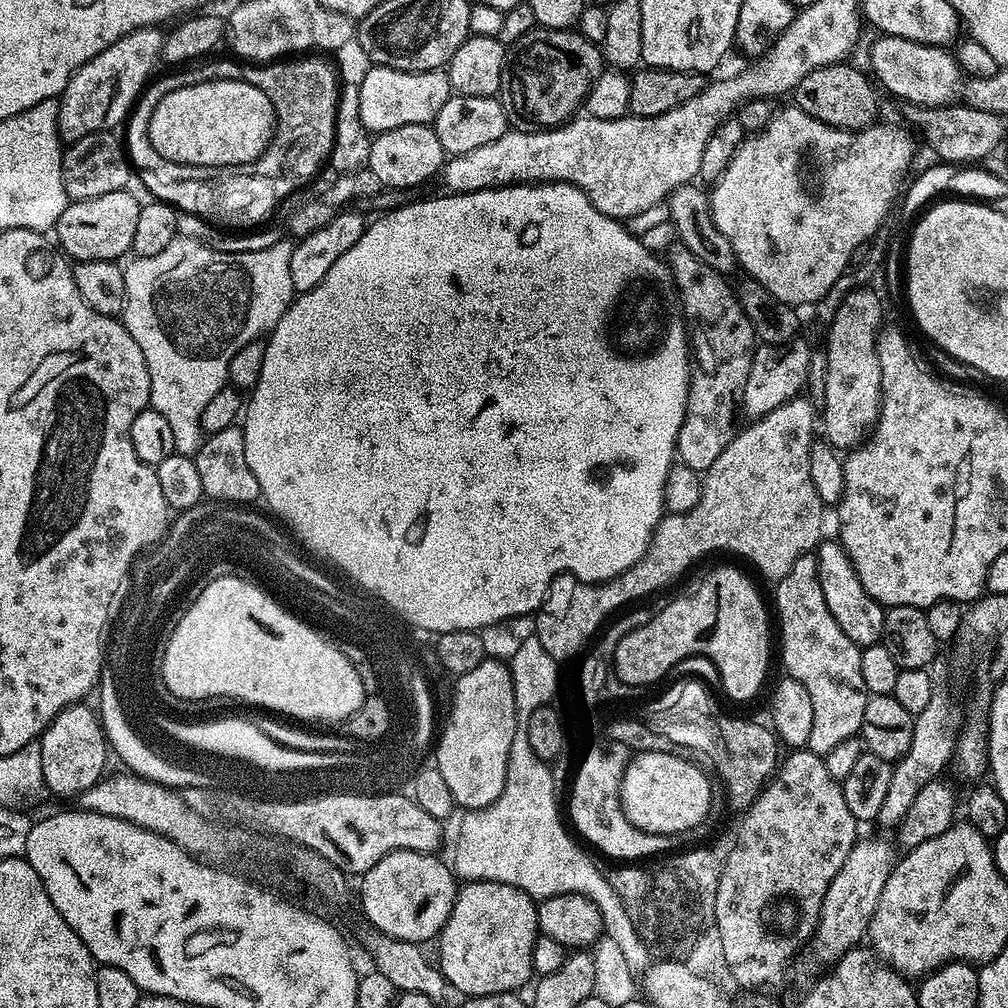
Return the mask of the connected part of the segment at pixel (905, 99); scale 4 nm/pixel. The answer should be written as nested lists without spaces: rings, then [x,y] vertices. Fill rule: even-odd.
[[[881,35],[872,46],[870,72],[883,91],[885,88],[905,105],[936,108],[955,105],[962,96],[962,69],[947,47],[924,45],[922,42],[907,41],[902,37]]]

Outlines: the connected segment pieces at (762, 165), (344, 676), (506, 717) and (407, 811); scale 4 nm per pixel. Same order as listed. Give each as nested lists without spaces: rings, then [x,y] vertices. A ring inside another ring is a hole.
[[[789,106],[789,108],[782,109],[781,112],[779,109],[763,128],[745,135],[736,152],[728,159],[728,165],[725,166],[724,172],[717,177],[710,188],[712,221],[716,223],[718,230],[722,230],[722,234],[726,234],[732,247],[735,263],[739,267],[741,264],[748,271],[745,273],[751,279],[766,286],[766,290],[770,290],[770,294],[774,294],[774,298],[778,298],[784,304],[815,305],[816,301],[824,297],[826,290],[830,290],[830,286],[834,286],[834,282],[838,282],[840,275],[849,271],[850,265],[853,263],[852,251],[859,244],[867,245],[871,241],[872,235],[878,230],[880,223],[889,219],[891,212],[888,211],[891,210],[895,200],[897,203],[898,193],[905,183],[904,175],[907,174],[908,167],[912,164],[912,140],[908,137],[907,130],[909,131],[909,129],[904,128],[895,128],[892,124],[877,122],[870,128],[860,129],[859,132],[849,132],[842,128],[832,128],[829,124],[823,124],[821,120],[816,120],[810,114],[806,114],[801,108]]]
[[[240,576],[218,578],[198,594],[165,647],[163,678],[169,693],[181,702],[203,702],[207,696],[233,696],[293,721],[297,716],[344,716],[360,704],[360,684],[337,651],[318,639],[310,626],[296,624],[296,619],[285,616],[280,608],[264,599],[259,585]]]
[[[486,658],[481,664],[474,666],[470,674],[455,677],[454,684],[456,689],[452,692],[452,709],[449,710],[448,721],[444,724],[444,733],[441,734],[436,748],[434,744],[434,754],[436,750],[434,766],[442,774],[442,778],[446,778],[446,786],[450,790],[452,799],[459,807],[461,804],[461,809],[489,808],[504,789],[510,750],[514,734],[518,730],[512,673],[507,663]]]
[[[336,797],[334,802],[334,842],[339,854],[327,863],[344,864],[345,873],[352,868],[370,870],[386,854],[410,850],[411,852],[435,853],[440,844],[441,821],[435,820],[421,807],[413,808],[406,800],[395,797],[383,799],[360,799],[359,797]]]

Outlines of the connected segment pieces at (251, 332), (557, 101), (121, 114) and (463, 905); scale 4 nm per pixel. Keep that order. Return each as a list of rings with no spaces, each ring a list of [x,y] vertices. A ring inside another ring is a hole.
[[[177,235],[166,250],[149,256],[136,256],[126,264],[126,302],[122,323],[130,338],[138,342],[142,358],[146,358],[152,387],[150,407],[166,418],[174,433],[176,452],[195,457],[202,443],[202,410],[218,390],[225,388],[230,358],[234,358],[234,354],[250,341],[271,333],[272,327],[293,302],[290,254],[294,244],[291,239],[282,238],[274,246],[266,246],[266,250],[219,252],[212,248],[211,243],[199,238],[191,240],[184,235]]]
[[[537,26],[518,42],[507,45],[498,99],[513,125],[554,128],[565,123],[575,113],[572,111],[587,101],[593,82],[605,67],[601,49],[579,31]]]
[[[156,26],[135,28],[120,36],[118,42],[106,46],[106,50],[90,58],[72,75],[58,97],[56,125],[61,141],[71,142],[91,132],[116,130],[127,121],[132,105],[157,71],[156,64],[161,63],[160,51],[165,33],[160,31]]]
[[[470,880],[457,891],[450,916],[438,937],[438,967],[445,981],[465,997],[515,993],[533,979],[532,951],[536,945],[537,901],[515,888],[493,880]]]

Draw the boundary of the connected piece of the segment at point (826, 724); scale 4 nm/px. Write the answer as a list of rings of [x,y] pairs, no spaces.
[[[815,555],[798,558],[790,574],[782,577],[775,588],[776,612],[780,615],[780,656],[788,671],[785,673],[791,679],[802,682],[802,686],[806,686],[810,694],[810,700],[814,702],[814,726],[810,730],[806,748],[807,751],[824,757],[827,752],[834,750],[834,746],[838,746],[838,742],[846,742],[846,738],[857,735],[863,729],[866,702],[870,694],[864,689],[862,682],[862,649],[850,642],[846,634],[842,634],[842,626],[838,626],[838,622],[834,622],[834,614],[830,614],[826,598],[822,594]]]

